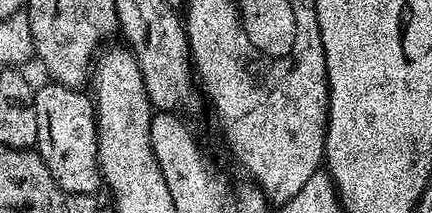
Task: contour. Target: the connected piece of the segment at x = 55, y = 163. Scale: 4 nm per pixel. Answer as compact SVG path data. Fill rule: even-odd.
M55 83L47 84L36 89L34 111L38 111L38 139L34 146L35 152L39 153L50 175L65 194L99 194L102 178L93 98L78 89L67 89Z

